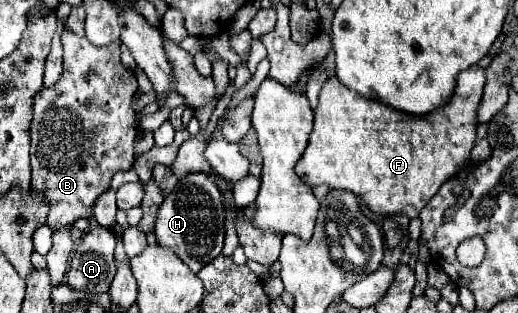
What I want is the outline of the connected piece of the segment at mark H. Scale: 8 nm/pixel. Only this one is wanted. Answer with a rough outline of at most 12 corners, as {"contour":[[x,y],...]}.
{"contour":[[181,178],[157,242],[193,272],[217,258],[225,212],[213,178]]}

